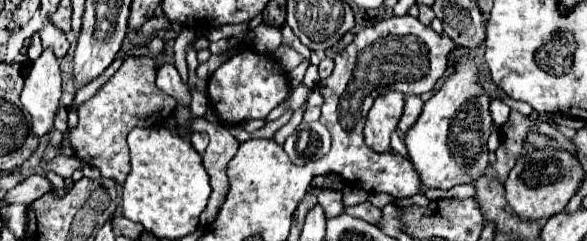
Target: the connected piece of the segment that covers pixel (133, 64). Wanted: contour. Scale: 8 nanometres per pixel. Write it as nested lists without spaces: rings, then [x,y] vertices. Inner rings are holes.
[[[144,56],[144,58],[126,58],[122,62],[122,66],[116,70],[116,74],[86,102],[82,102],[78,106],[78,126],[72,130],[70,134],[70,142],[72,142],[72,148],[74,148],[74,154],[86,162],[86,164],[92,164],[100,170],[100,176],[102,178],[110,178],[114,180],[116,184],[122,184],[124,178],[130,174],[131,163],[130,153],[128,146],[126,146],[126,136],[128,132],[134,128],[134,126],[140,126],[140,128],[148,128],[148,126],[156,126],[156,124],[162,124],[166,122],[176,104],[172,104],[172,96],[164,94],[156,84],[156,62],[150,58],[150,56]]]

